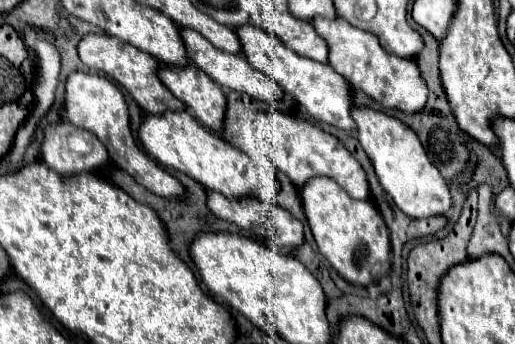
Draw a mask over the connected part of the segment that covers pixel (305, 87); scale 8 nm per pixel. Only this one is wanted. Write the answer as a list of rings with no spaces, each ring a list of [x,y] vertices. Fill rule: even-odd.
[[[242,25],[240,29],[236,29],[236,35],[242,45],[242,55],[248,59],[248,63],[256,71],[272,77],[286,93],[290,93],[308,111],[312,119],[320,123],[328,123],[342,131],[356,129],[356,123],[352,121],[350,111],[348,111],[350,109],[350,87],[346,79],[338,75],[328,63],[304,59],[292,53],[290,49],[286,49],[278,37],[272,37],[252,25]]]

